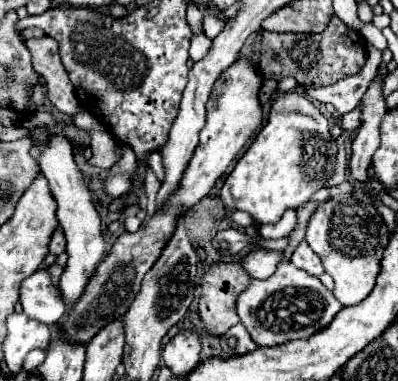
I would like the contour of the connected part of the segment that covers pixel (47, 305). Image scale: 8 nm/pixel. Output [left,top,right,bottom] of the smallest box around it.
[20,268,66,324]

